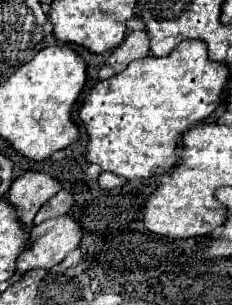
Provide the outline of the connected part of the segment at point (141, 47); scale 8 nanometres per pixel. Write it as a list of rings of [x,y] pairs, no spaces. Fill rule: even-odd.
[[[131,31],[119,47],[113,49],[113,53],[105,59],[105,65],[109,65],[115,73],[121,73],[131,61],[143,59],[149,55],[149,39],[145,31]]]

